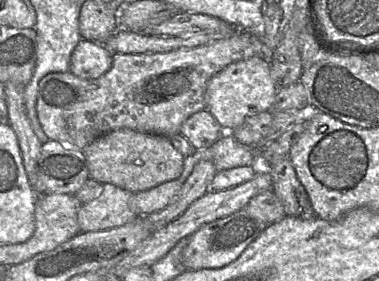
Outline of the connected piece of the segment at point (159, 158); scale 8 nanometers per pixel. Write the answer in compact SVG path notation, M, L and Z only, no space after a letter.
M122 128L108 132L83 150L90 179L110 183L131 193L142 192L176 180L183 171L184 155L174 148L168 137Z

